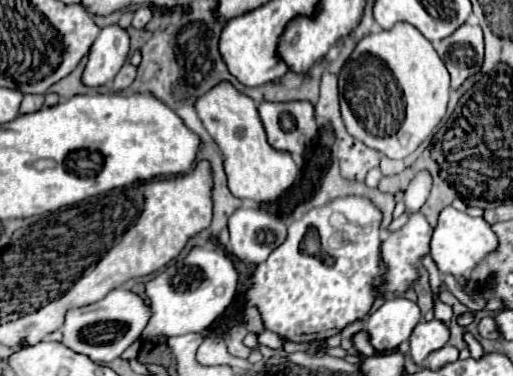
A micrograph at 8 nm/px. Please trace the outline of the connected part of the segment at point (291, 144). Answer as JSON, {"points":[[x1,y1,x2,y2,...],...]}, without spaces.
{"points":[[306,100,260,102,258,112,268,134,268,142,276,150,302,154,308,144,306,134,318,132,314,122,314,106]]}

